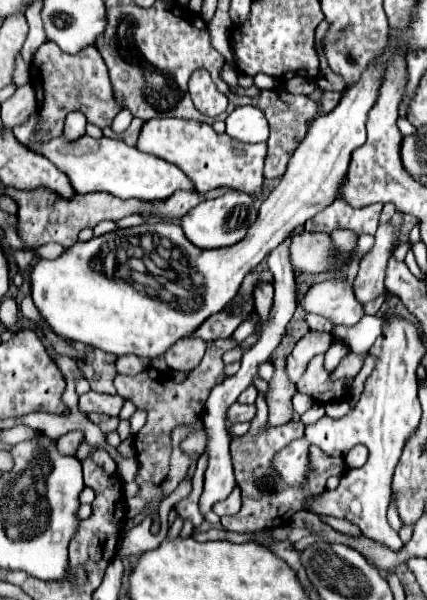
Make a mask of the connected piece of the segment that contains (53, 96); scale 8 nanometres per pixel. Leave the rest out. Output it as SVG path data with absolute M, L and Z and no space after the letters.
M44 42L32 58L30 82L36 90L38 114L40 114L34 140L40 144L62 134L64 118L70 112L82 112L86 120L98 128L110 126L114 116L120 112L112 94L112 84L108 78L106 64L94 46L86 46L86 50L80 50L78 54L70 56L62 52L54 42Z

